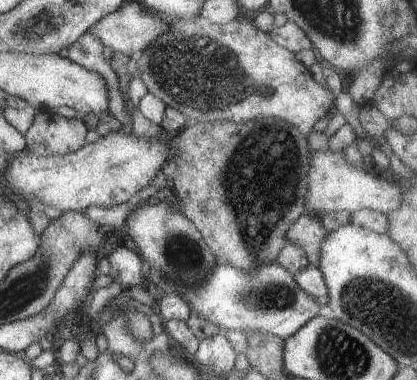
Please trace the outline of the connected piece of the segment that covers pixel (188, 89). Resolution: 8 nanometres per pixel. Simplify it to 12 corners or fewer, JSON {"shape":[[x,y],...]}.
{"shape":[[242,19],[172,20],[134,58],[190,123],[265,116],[307,138],[333,107]]}

